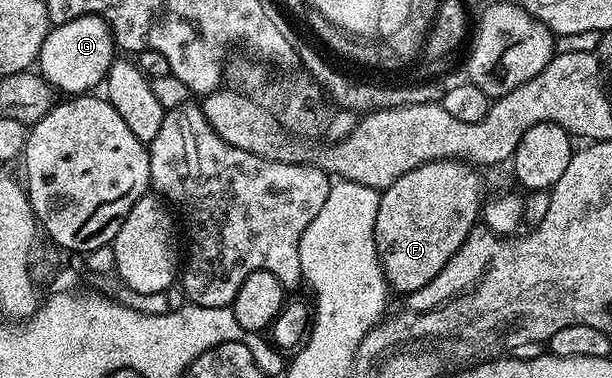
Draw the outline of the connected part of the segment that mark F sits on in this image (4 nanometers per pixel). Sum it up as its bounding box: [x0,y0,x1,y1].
[374,160,484,294]

